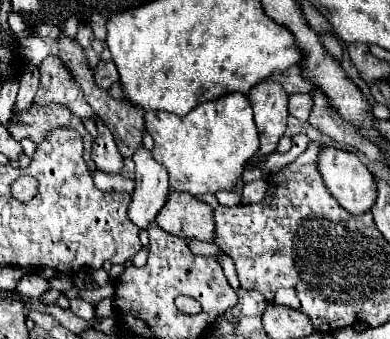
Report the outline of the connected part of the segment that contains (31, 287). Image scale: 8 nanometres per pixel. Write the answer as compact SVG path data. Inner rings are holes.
M31 273L31 275L25 275L21 281L19 281L19 285L17 285L17 291L19 293L23 293L23 295L27 295L27 297L41 297L41 295L45 295L47 291L49 291L49 281L47 279L43 279L41 275L37 275L37 273Z

